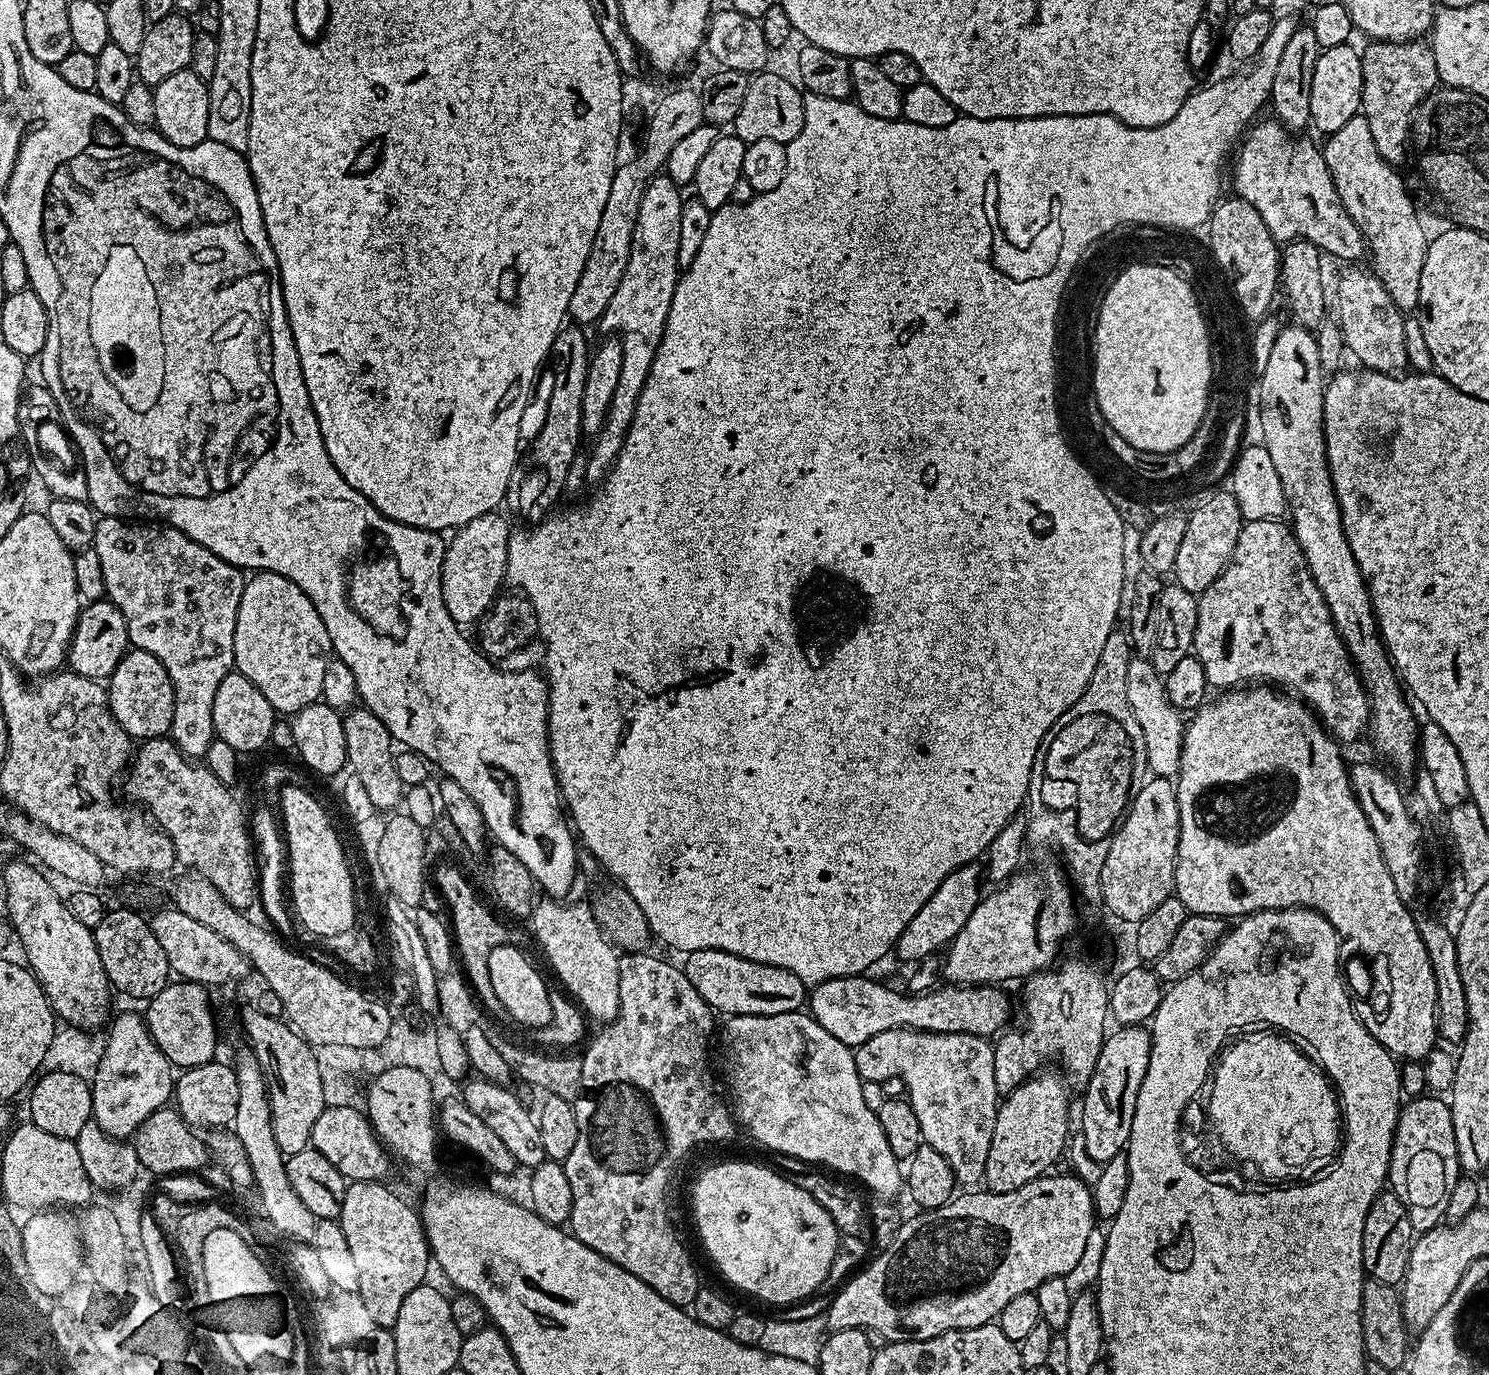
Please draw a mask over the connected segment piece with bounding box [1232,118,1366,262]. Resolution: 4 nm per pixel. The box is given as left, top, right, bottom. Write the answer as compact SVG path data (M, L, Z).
M1262 120L1239 145L1240 161L1232 176L1235 195L1250 202L1250 206L1262 214L1266 230L1270 230L1277 242L1309 240L1321 253L1328 255L1329 252L1340 260L1360 262L1363 256L1365 259L1364 235L1350 218L1346 206L1342 206L1342 198L1338 198L1323 151L1308 140L1299 140L1300 136L1287 130L1279 120Z

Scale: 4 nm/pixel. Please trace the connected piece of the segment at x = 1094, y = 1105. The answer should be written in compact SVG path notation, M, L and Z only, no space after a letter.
M1120 1026L1115 1030L1113 1036L1111 1033L1105 1039L1094 1074L1083 1089L1084 1113L1080 1116L1080 1128L1084 1131L1084 1148L1096 1166L1110 1162L1110 1158L1121 1155L1128 1147L1138 1090L1142 1078L1146 1078L1152 1053L1152 1033L1147 1027Z

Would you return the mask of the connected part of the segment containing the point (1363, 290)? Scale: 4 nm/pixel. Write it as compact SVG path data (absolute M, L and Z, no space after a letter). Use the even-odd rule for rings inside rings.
M1358 266L1346 271L1340 278L1336 286L1336 304L1338 313L1336 319L1341 328L1344 338L1345 349L1354 354L1355 358L1367 371L1387 372L1396 374L1403 371L1408 364L1407 352L1405 348L1405 315L1397 304L1390 298L1389 292L1371 271L1360 270Z

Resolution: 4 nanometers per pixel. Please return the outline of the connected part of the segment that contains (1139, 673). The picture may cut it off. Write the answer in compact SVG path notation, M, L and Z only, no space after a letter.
M1132 659L1130 670L1126 670L1126 695L1130 698L1130 710L1134 710L1134 718L1138 718L1138 726L1142 726L1148 772L1152 776L1175 777L1180 770L1186 720L1180 717L1181 709L1170 702L1165 677L1153 666L1151 659Z

